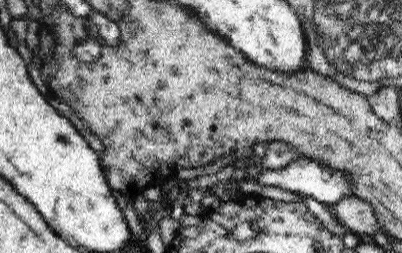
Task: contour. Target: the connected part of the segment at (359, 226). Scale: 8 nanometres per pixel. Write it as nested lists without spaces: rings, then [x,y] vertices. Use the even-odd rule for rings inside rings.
[[[350,195],[328,205],[334,217],[357,236],[370,237],[373,233],[385,233],[378,222],[374,208],[366,200]]]

